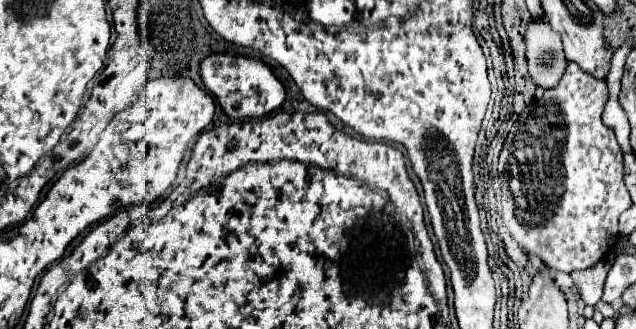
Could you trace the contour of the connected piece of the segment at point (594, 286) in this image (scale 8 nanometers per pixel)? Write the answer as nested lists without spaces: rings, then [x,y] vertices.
[[[613,253],[607,255],[607,259],[599,261],[599,265],[591,267],[591,269],[585,269],[585,271],[579,271],[579,273],[573,273],[573,281],[581,293],[581,297],[587,301],[587,305],[597,305],[597,301],[601,299],[601,293],[603,293],[603,283],[605,283],[605,277],[613,265]]]

